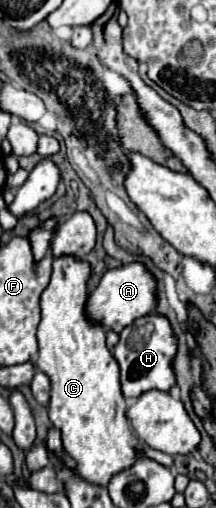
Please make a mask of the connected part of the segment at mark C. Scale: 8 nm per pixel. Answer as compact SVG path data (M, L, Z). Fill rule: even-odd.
M75 256L53 258L53 274L41 296L43 320L37 332L37 368L51 380L49 418L61 430L63 448L75 458L79 476L91 484L107 486L113 474L133 464L135 448L143 448L149 458L167 468L173 466L173 456L141 444L127 424L127 400L119 384L119 364L105 344L105 328L87 324L87 316L83 316L89 278L91 264L87 260L75 260Z

